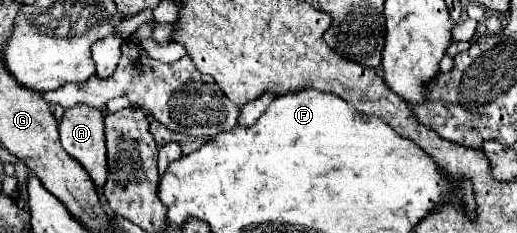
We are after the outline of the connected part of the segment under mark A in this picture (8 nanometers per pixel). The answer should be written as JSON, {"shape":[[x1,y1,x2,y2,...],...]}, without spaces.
{"shape":[[75,105,65,109,61,121,59,121,59,135,63,149,77,159,93,179,95,187,101,189,107,179,107,157,105,157,105,135,103,135,103,115,99,109,89,105]]}

